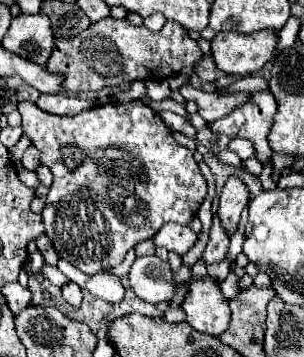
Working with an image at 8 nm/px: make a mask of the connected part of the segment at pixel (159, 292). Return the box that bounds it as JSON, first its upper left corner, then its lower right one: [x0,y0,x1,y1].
[129,255,175,305]

